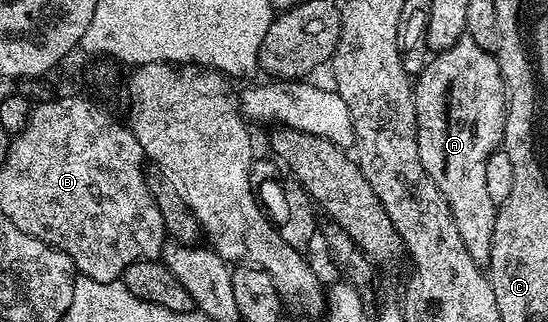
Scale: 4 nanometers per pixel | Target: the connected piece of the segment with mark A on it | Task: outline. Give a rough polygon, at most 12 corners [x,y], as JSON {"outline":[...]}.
{"outline":[[465,35],[415,78],[418,159],[470,259],[498,206],[508,91]]}

